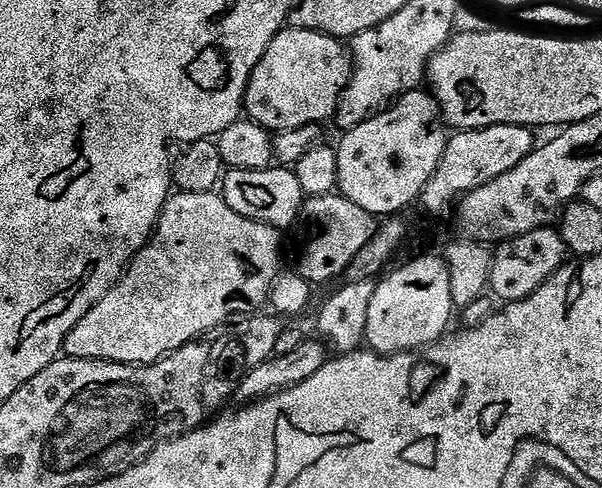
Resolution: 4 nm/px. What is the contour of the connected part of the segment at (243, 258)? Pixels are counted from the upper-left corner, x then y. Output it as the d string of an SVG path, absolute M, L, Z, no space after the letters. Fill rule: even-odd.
M176 191L159 216L154 233L147 245L127 265L127 271L73 326L65 338L63 352L73 360L108 360L114 364L155 364L181 350L181 346L214 333L218 324L238 312L251 314L271 298L271 288L279 277L280 233L269 224L250 220L227 205L215 192L193 194Z

